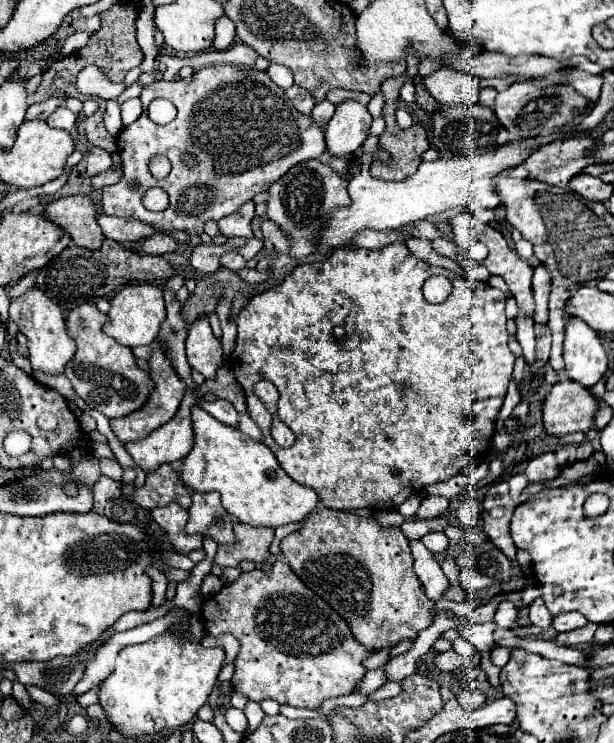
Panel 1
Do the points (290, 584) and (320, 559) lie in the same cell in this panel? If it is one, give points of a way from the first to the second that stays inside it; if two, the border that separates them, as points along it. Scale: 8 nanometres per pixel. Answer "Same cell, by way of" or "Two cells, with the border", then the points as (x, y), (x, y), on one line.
Two cells, with the border (282, 558), (287, 561), (288, 566), (292, 568), (296, 576), (323, 601), (326, 601), (334, 609), (334, 612), (339, 615)

